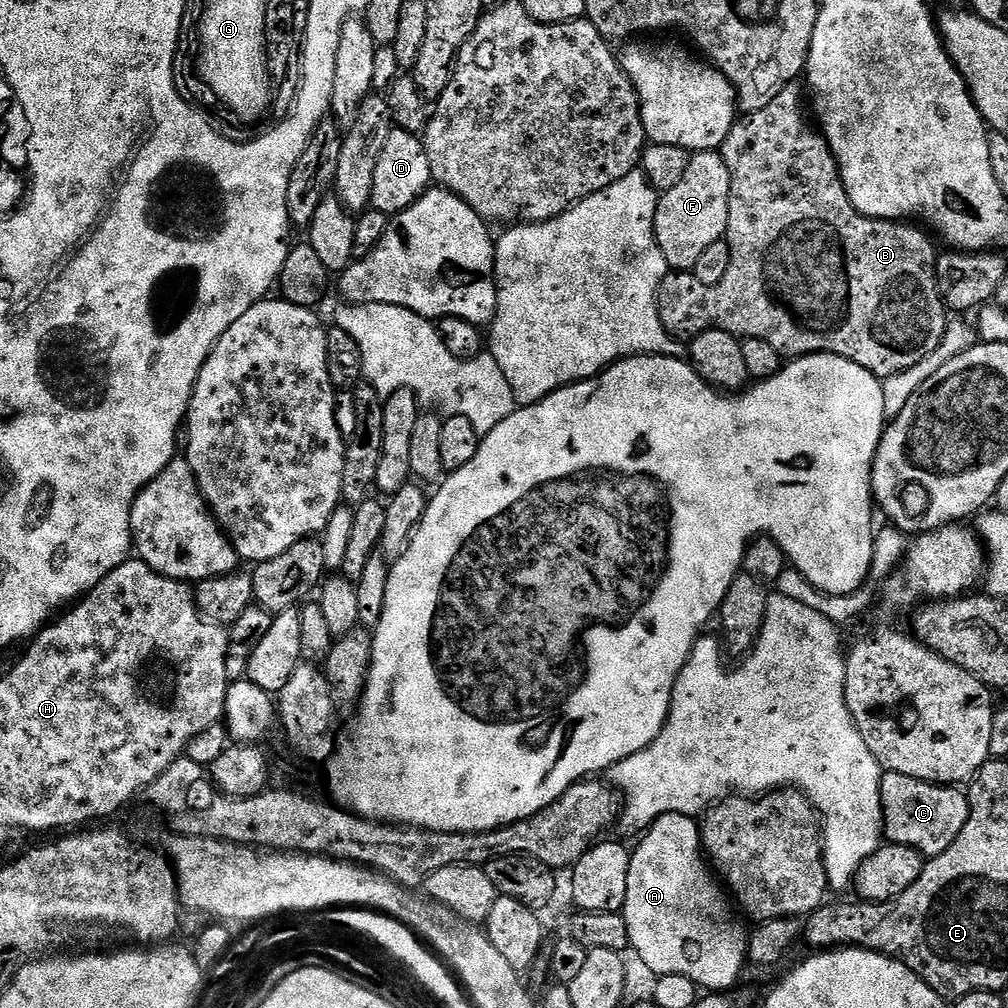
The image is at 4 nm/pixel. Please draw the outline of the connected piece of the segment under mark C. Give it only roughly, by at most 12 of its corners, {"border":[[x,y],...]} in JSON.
{"border":[[880,777],[882,832],[941,856],[968,820],[959,787]]}

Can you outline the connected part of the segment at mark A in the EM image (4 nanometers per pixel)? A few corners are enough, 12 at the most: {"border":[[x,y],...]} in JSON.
{"border":[[666,814],[628,861],[631,951],[657,977],[735,989],[749,937]]}

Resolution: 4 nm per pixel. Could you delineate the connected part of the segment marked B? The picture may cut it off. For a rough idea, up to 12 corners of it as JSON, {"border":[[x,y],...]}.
{"border":[[798,84],[741,115],[711,328],[878,378],[945,331],[923,227],[848,201]]}

